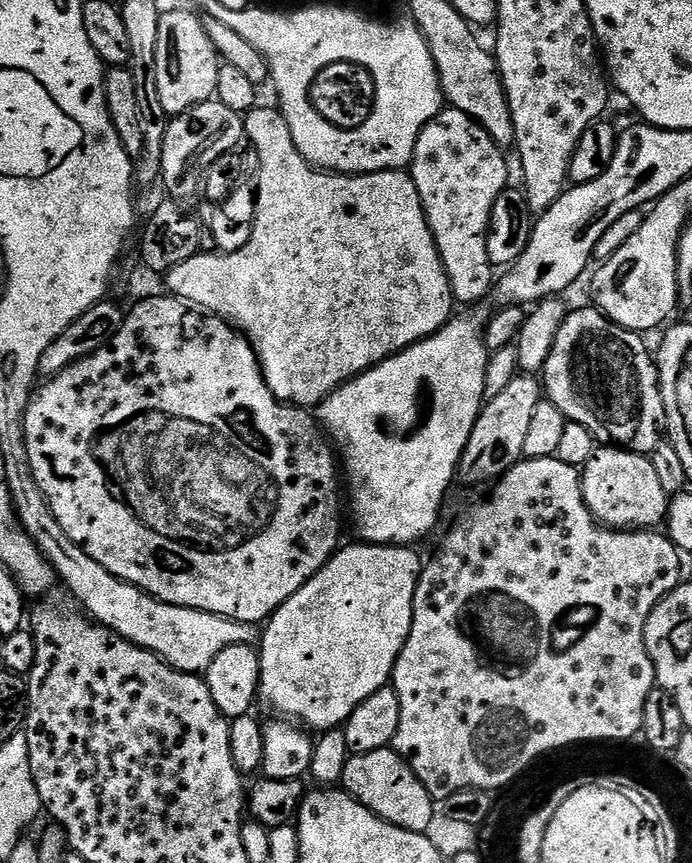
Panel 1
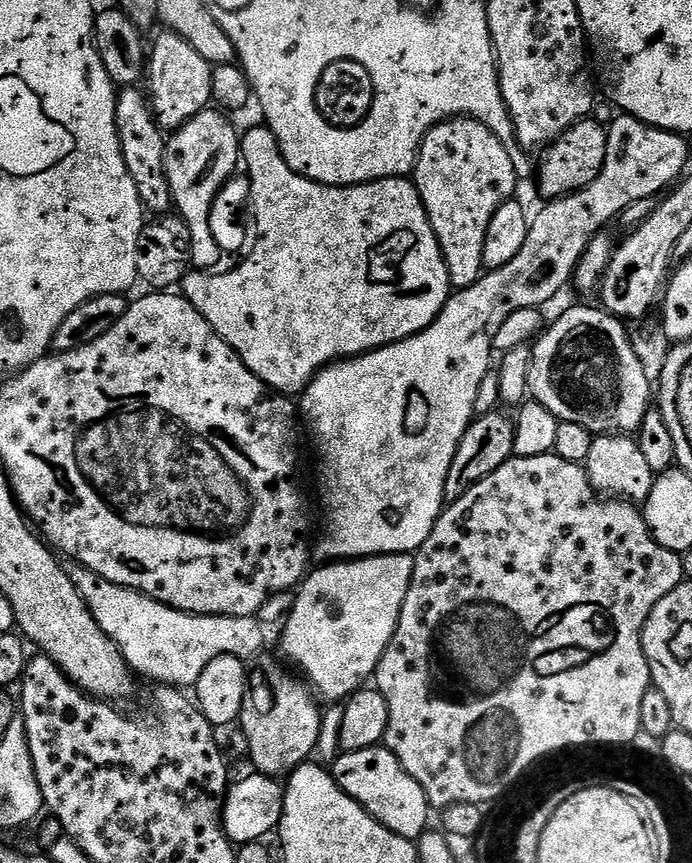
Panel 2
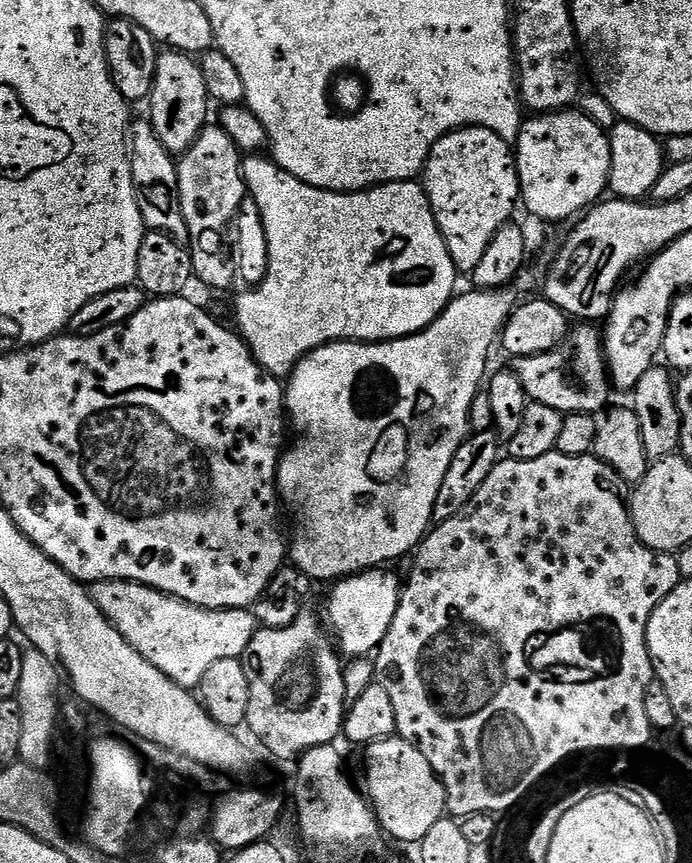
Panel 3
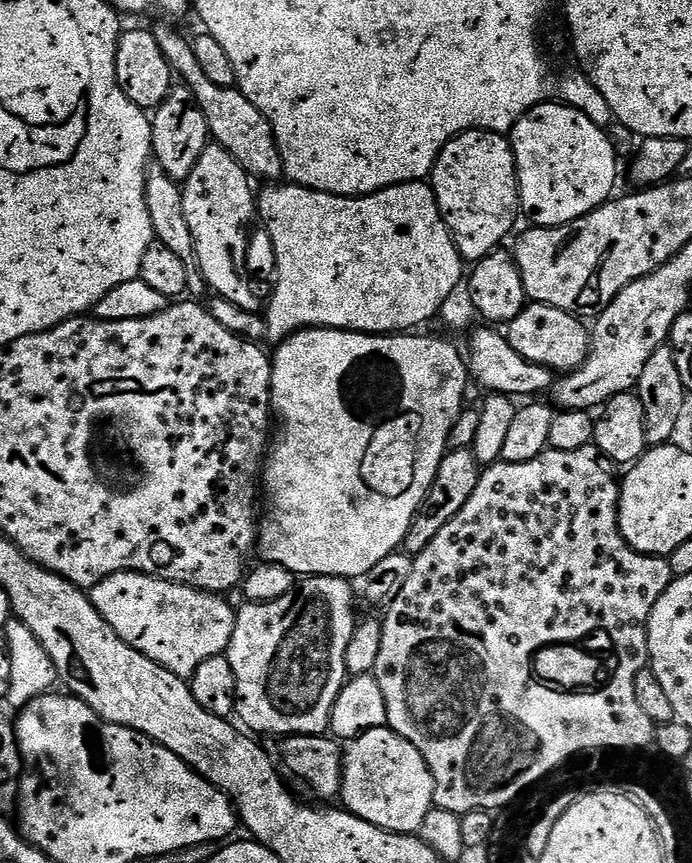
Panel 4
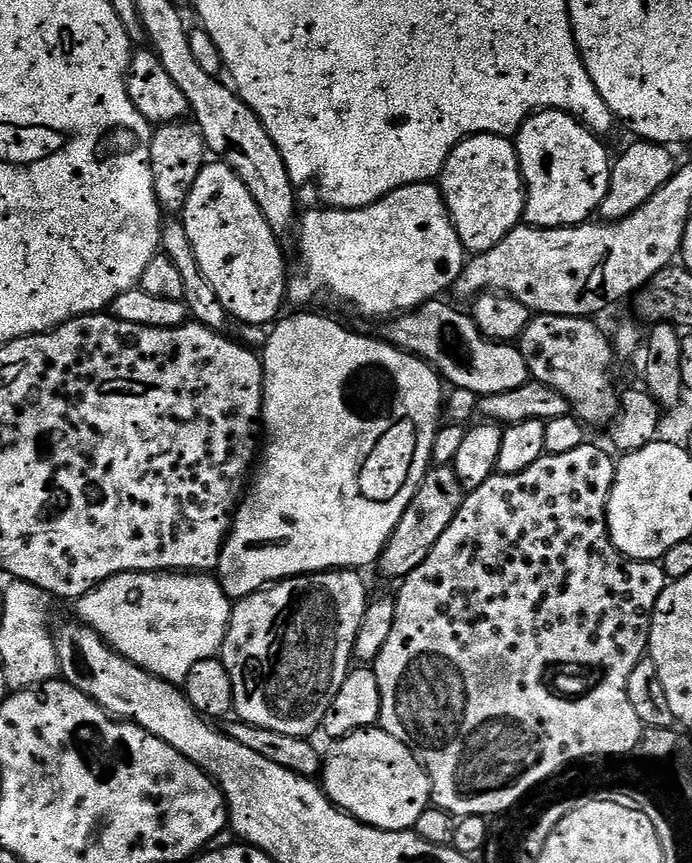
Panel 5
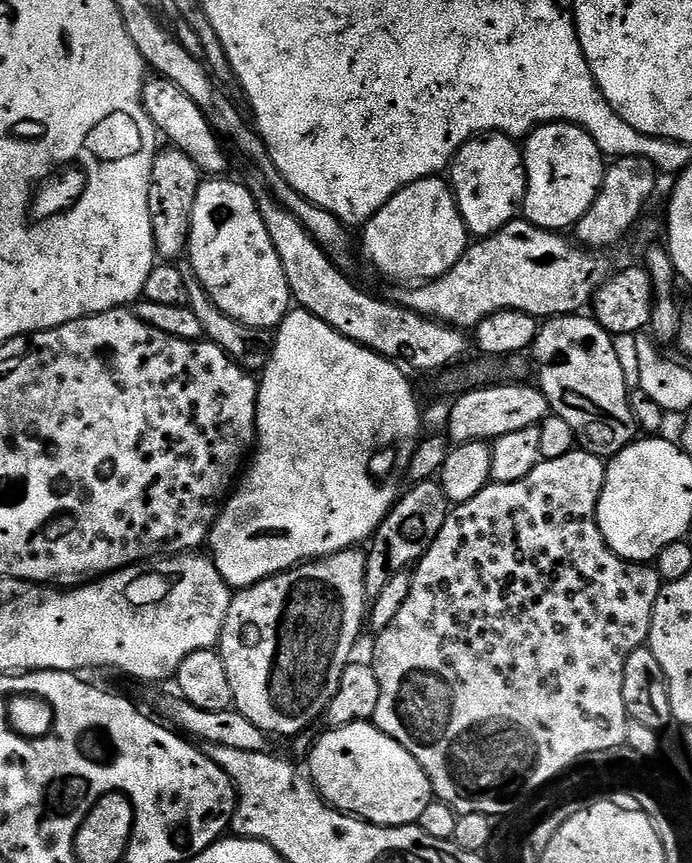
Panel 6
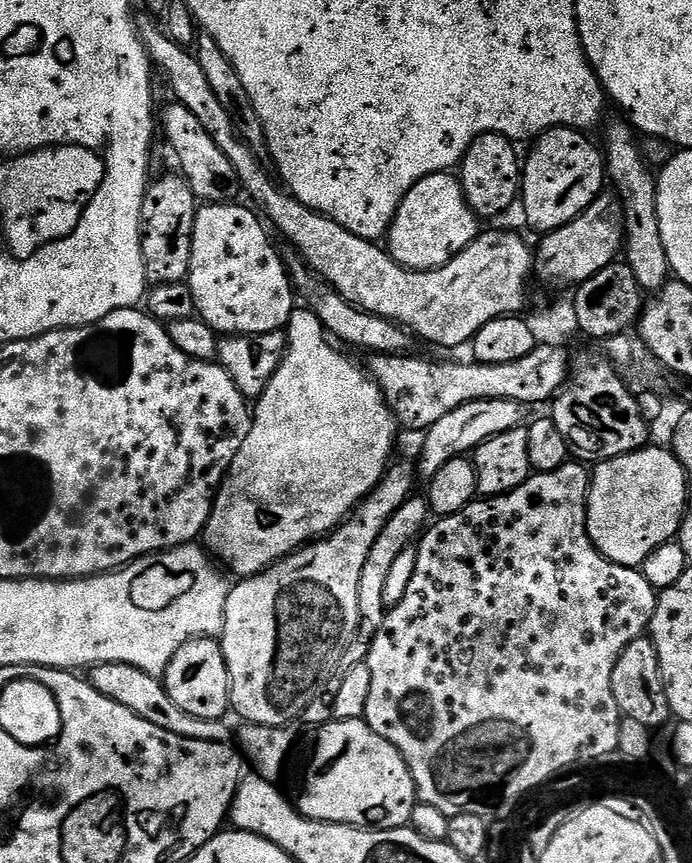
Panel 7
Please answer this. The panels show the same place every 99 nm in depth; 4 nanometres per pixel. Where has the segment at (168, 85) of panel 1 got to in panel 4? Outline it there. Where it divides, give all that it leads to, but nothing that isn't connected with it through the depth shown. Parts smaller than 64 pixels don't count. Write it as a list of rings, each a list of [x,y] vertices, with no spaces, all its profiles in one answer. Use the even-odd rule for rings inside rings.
[[[183,86],[173,87],[159,108],[155,109],[152,121],[152,155],[159,171],[177,182],[186,182],[190,174],[194,174],[194,166],[198,166],[198,158],[202,158],[208,149],[210,137],[206,114],[196,105],[194,94]]]

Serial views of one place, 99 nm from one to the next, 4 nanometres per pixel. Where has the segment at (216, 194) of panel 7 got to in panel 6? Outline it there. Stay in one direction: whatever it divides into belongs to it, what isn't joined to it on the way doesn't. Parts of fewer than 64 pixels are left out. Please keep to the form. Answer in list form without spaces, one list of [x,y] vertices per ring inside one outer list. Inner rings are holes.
[[[153,75],[145,79],[142,90],[142,102],[146,114],[150,118],[153,128],[157,133],[168,139],[171,147],[178,149],[186,158],[190,158],[200,167],[201,173],[208,178],[220,178],[225,175],[228,168],[228,156],[224,153],[222,141],[216,134],[216,129],[208,120],[208,116],[193,102],[186,98],[182,86],[170,82],[165,76]]]

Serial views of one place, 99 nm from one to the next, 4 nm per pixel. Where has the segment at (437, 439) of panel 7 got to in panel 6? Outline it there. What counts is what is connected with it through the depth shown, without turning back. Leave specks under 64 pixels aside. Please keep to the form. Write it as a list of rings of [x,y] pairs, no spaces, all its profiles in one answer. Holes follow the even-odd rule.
[[[535,383],[492,384],[472,386],[452,402],[447,439],[453,445],[479,440],[491,442],[502,434],[514,434],[518,430],[537,427],[550,414],[548,400]]]

